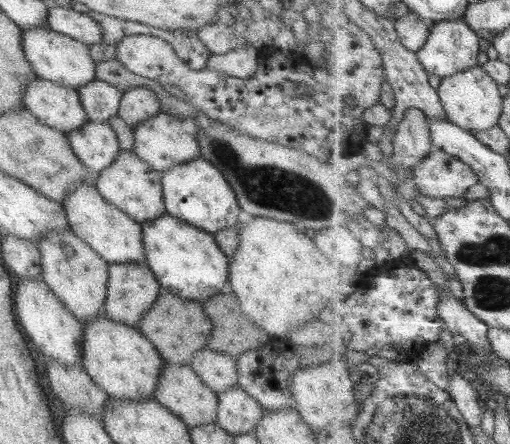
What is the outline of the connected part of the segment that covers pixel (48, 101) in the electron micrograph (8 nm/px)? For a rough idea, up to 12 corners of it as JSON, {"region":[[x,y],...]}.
{"region":[[36,77],[22,104],[63,134],[89,121],[75,89]]}

